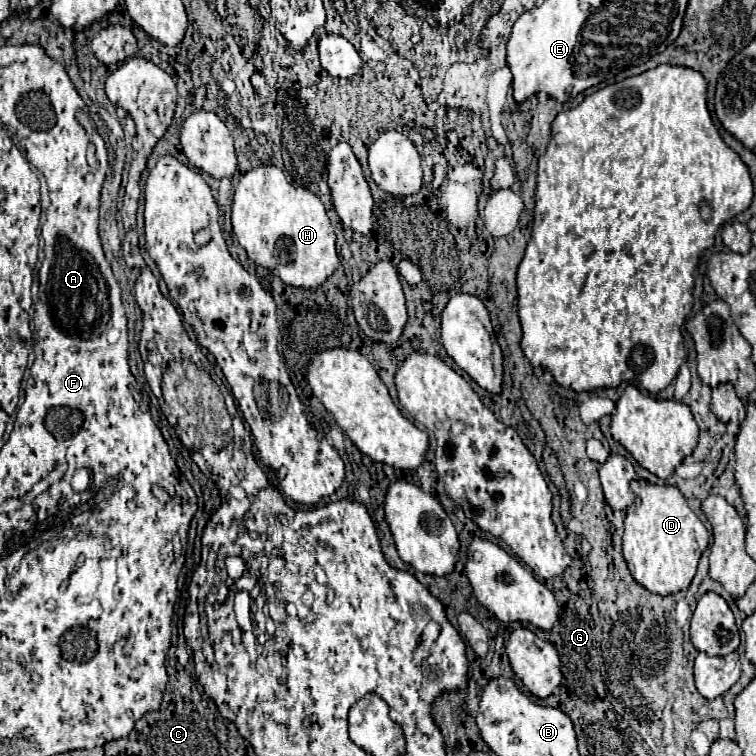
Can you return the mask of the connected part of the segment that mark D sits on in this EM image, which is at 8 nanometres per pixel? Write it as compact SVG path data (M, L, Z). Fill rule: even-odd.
M631 482L635 502L625 516L623 558L637 584L653 594L669 596L685 590L697 570L699 558L709 544L709 532L703 522L691 512L683 494L673 486L641 486Z

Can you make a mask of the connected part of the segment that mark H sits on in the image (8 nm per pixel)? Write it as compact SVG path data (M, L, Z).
M273 164L257 166L241 176L233 196L231 220L233 234L247 256L281 276L289 286L317 288L339 266L335 232L323 202L307 188L297 186L289 174Z

